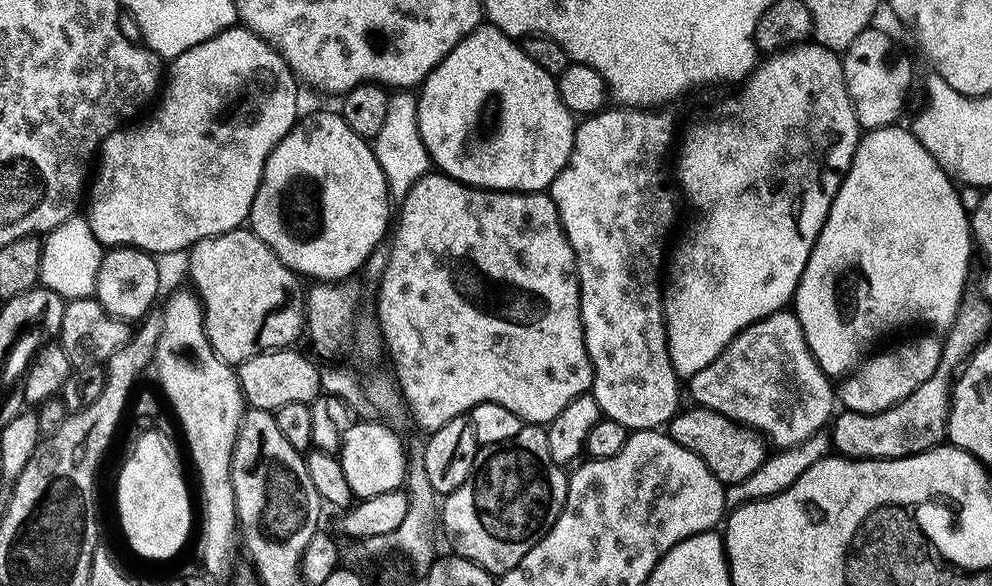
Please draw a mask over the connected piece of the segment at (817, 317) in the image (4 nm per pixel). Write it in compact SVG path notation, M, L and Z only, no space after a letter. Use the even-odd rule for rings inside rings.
M895 124L869 129L861 135L855 156L851 160L851 165L848 167L843 182L840 183L838 194L835 195L835 200L831 204L826 222L823 224L816 244L811 250L806 270L803 271L802 278L799 280L799 285L792 299L792 308L797 318L799 318L799 324L802 326L807 345L810 346L810 350L821 370L830 378L840 378L853 371L872 350L870 349L872 340L908 322L919 319L924 324L946 330L953 324L968 286L966 280L970 270L972 252L974 254L974 241L967 207L964 208L964 204L954 188L955 183L951 176L939 166L935 158L917 140L911 129L906 126L902 128L901 126Z

